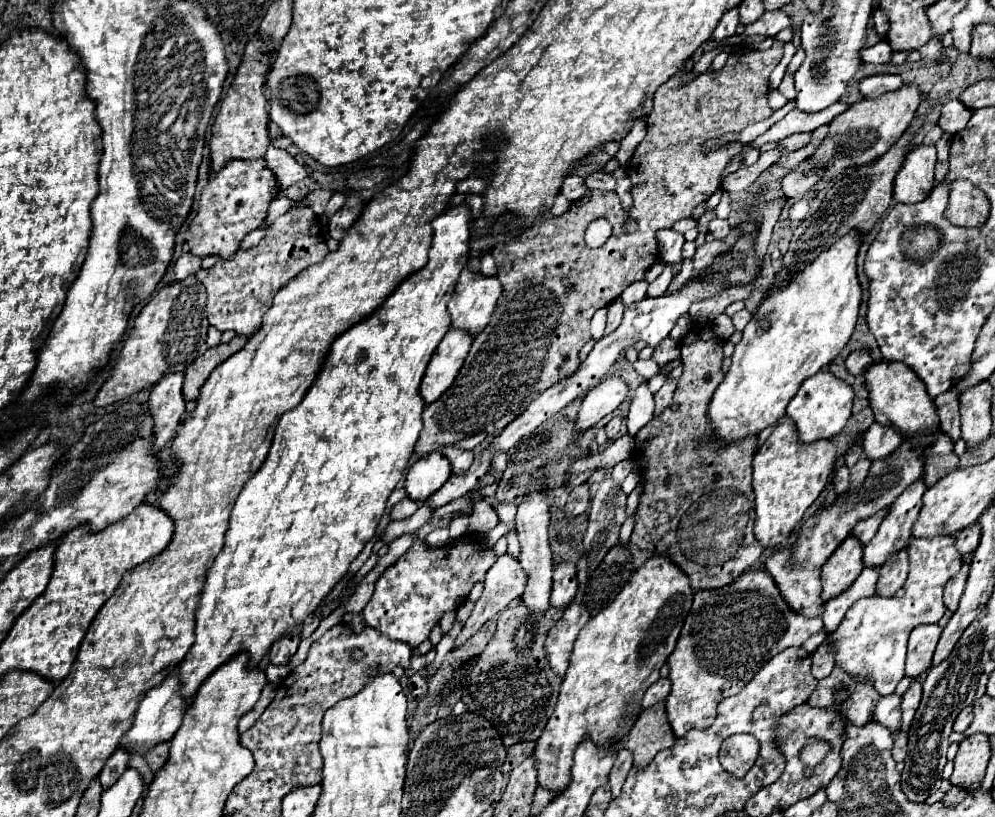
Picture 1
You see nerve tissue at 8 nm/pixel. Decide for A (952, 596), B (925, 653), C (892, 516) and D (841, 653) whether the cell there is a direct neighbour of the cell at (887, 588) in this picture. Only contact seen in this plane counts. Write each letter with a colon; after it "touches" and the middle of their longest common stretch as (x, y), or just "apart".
A: apart
B: apart
C: touches (894, 553)
D: touches (908, 565)

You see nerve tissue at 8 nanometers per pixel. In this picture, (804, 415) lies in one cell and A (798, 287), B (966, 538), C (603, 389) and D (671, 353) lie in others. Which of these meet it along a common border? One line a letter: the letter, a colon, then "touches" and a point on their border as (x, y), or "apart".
A: touches (800, 386)
B: apart
C: apart
D: apart

